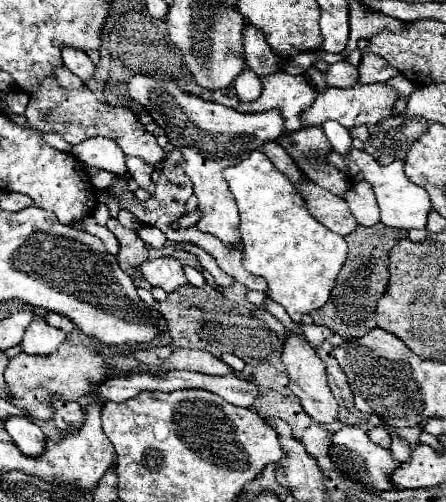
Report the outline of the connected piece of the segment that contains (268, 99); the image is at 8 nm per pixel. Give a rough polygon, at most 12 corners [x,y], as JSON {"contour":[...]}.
{"contour":[[262,75],[256,101],[242,113],[280,109],[286,131],[302,129],[300,113],[316,97],[304,75]]}

